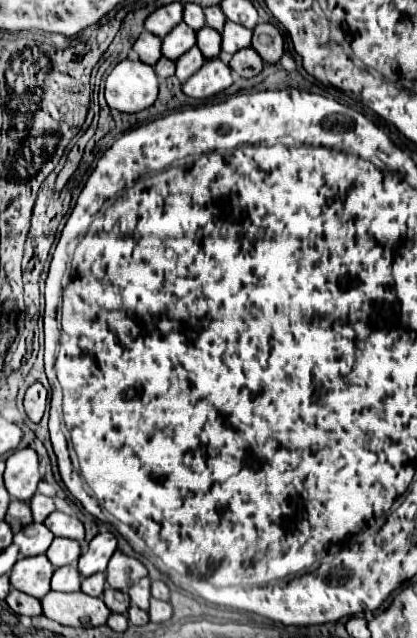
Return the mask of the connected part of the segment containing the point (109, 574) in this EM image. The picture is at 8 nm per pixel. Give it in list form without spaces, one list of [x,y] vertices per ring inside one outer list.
[[[118,550],[114,552],[114,556],[110,558],[108,568],[106,568],[106,582],[110,588],[126,592],[130,588],[130,584],[134,580],[140,580],[142,576],[146,576],[146,568],[142,566],[142,562],[138,562],[136,558],[130,558]]]

